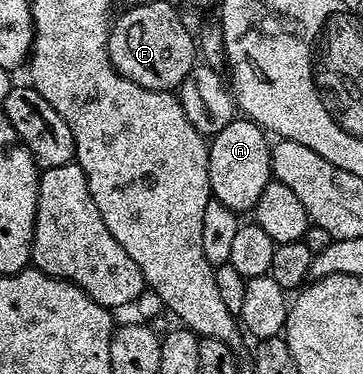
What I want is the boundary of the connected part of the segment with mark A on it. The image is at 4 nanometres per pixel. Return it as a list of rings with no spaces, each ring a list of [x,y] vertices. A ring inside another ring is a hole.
[[[248,117],[230,118],[228,125],[217,130],[208,140],[209,144],[209,189],[214,200],[227,209],[243,213],[252,212],[259,201],[259,193],[271,182],[270,140],[260,125]]]

